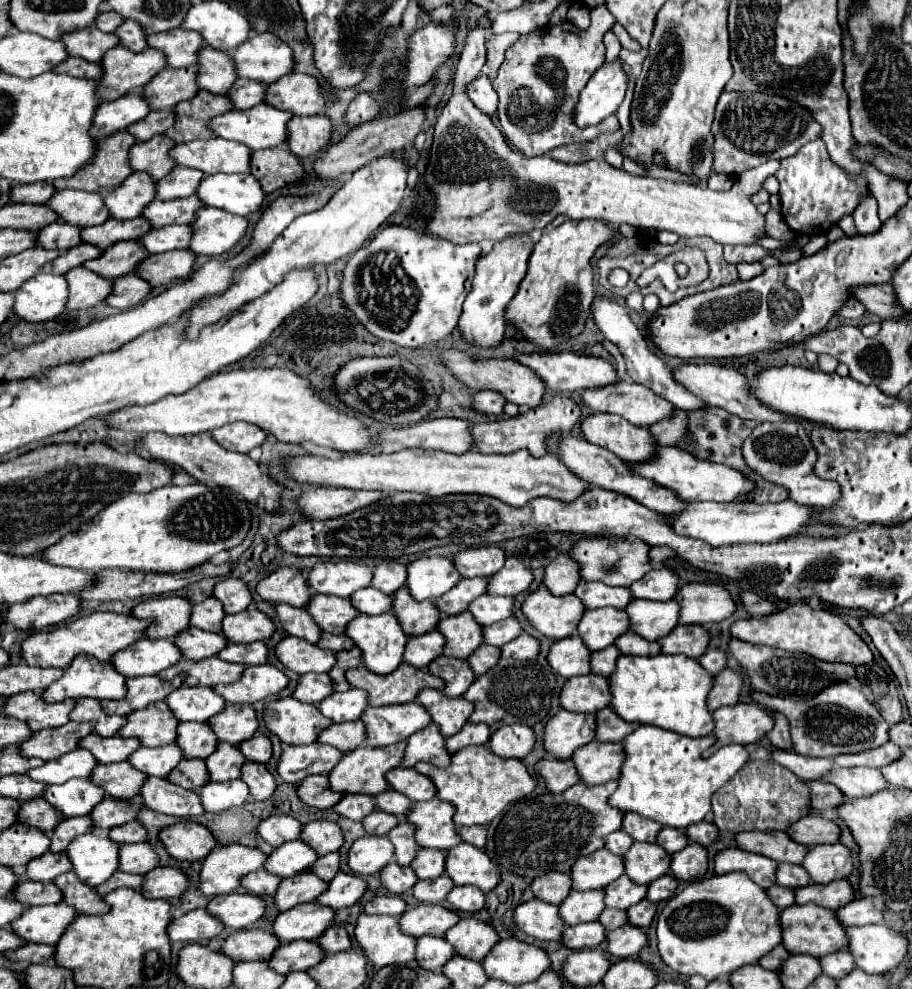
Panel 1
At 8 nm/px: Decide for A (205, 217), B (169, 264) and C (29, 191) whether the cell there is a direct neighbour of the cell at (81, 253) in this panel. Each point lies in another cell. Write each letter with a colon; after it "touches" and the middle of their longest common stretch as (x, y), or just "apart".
A: apart
B: apart
C: apart

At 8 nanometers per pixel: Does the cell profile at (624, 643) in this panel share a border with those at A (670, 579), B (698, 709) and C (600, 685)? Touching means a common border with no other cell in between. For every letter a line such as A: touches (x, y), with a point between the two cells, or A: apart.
A: apart
B: touches (635, 655)
C: apart

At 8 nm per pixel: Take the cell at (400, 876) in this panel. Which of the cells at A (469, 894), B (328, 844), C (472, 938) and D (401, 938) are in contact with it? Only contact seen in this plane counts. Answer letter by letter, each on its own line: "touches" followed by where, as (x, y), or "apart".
A: apart
B: apart
C: apart
D: apart

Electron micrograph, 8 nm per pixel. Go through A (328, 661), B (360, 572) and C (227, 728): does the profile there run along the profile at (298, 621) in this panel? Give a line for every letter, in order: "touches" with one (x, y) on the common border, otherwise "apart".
A: touches (303, 638)
B: apart
C: apart

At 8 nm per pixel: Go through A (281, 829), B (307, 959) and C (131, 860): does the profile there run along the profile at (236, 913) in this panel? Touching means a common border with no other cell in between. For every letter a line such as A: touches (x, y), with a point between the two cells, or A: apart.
A: apart
B: apart
C: apart

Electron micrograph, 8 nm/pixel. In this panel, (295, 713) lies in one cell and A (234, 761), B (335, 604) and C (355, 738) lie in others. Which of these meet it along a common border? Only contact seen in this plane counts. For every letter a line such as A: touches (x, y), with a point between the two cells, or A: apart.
A: apart
B: apart
C: touches (323, 730)

